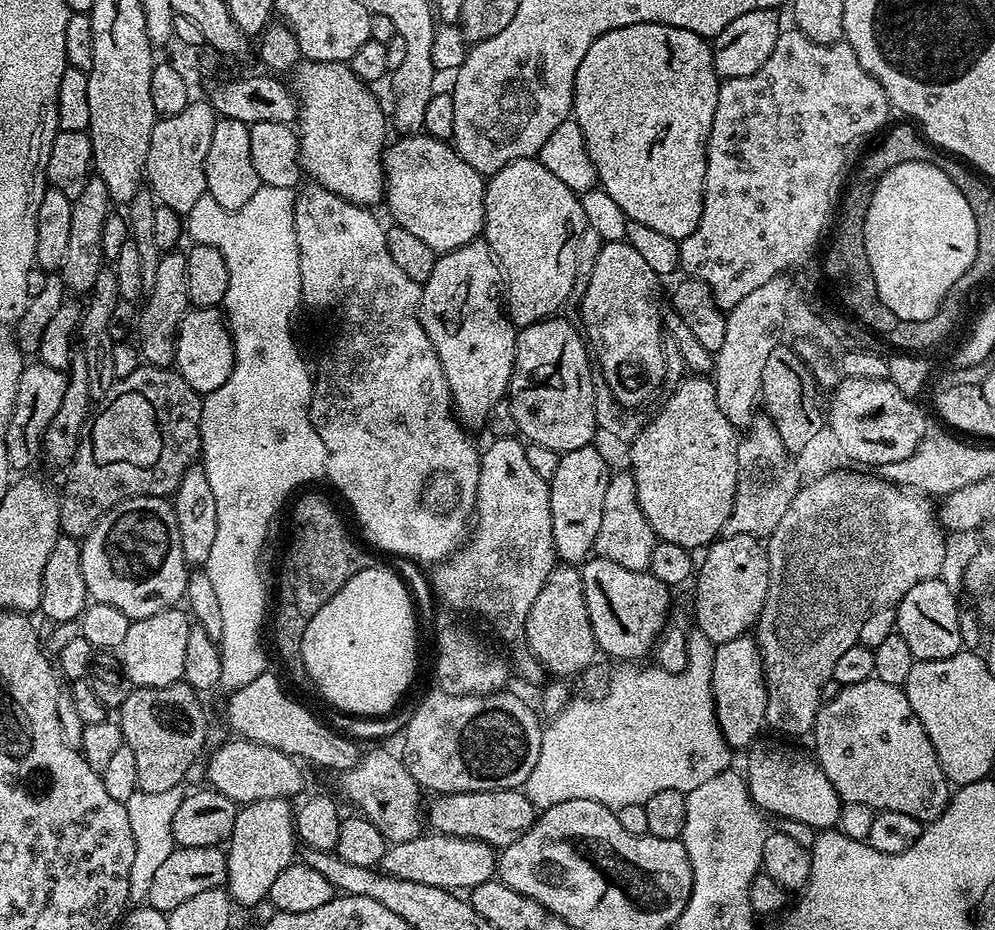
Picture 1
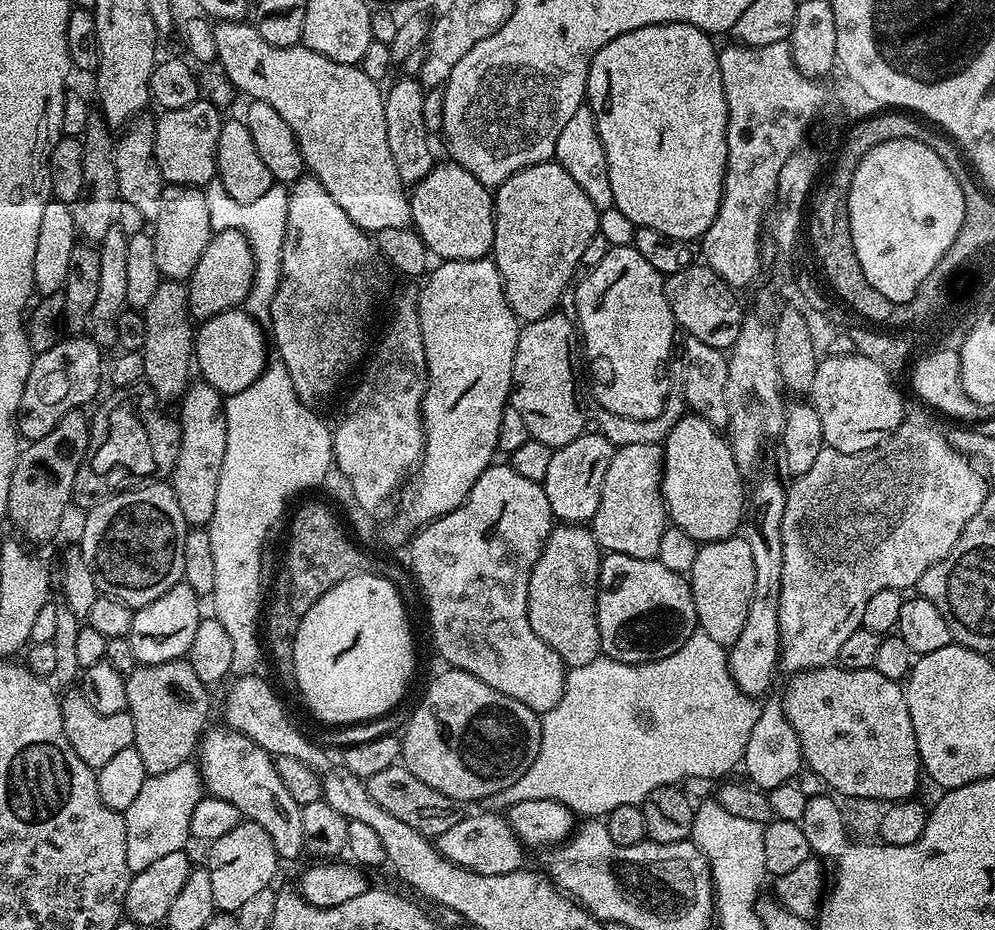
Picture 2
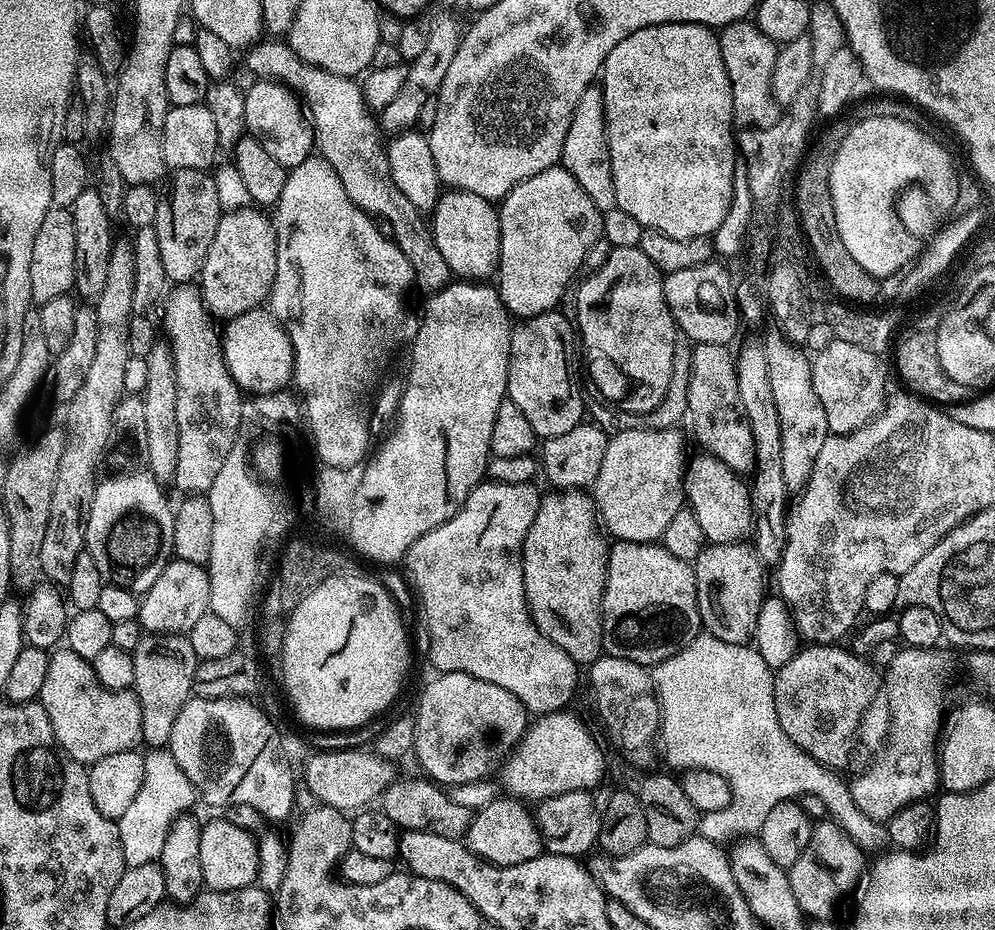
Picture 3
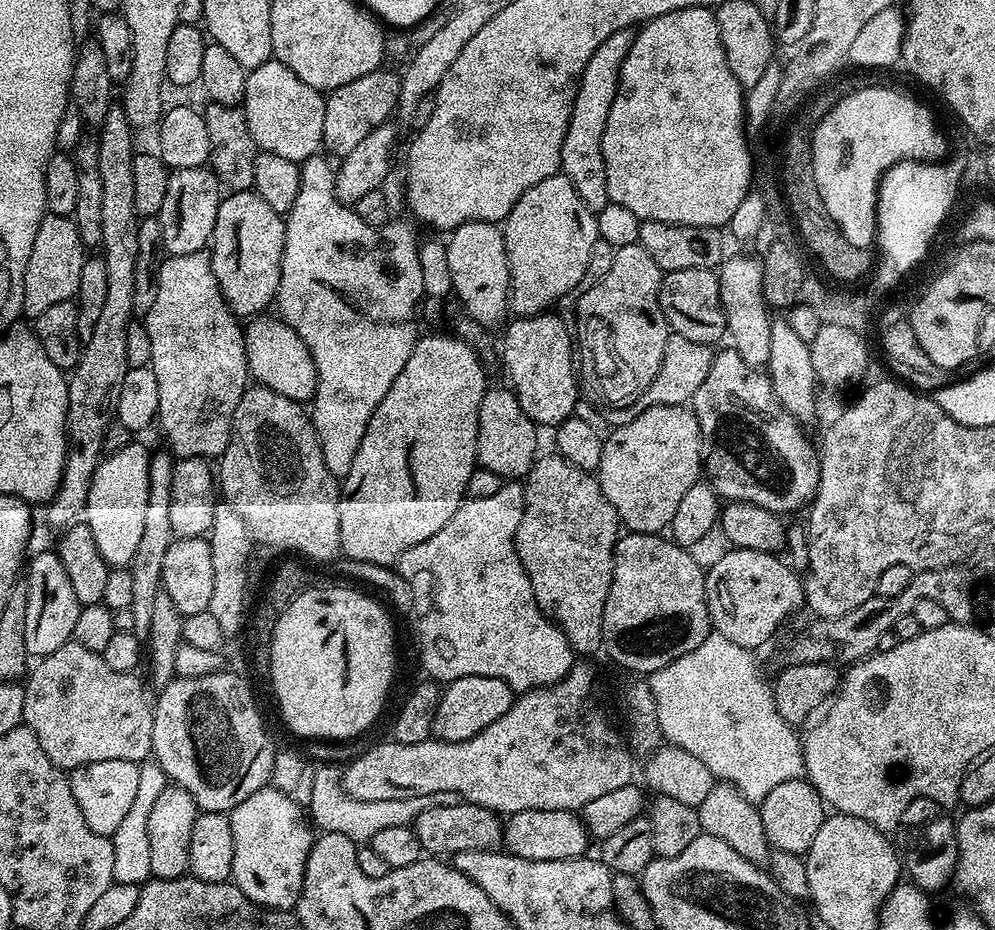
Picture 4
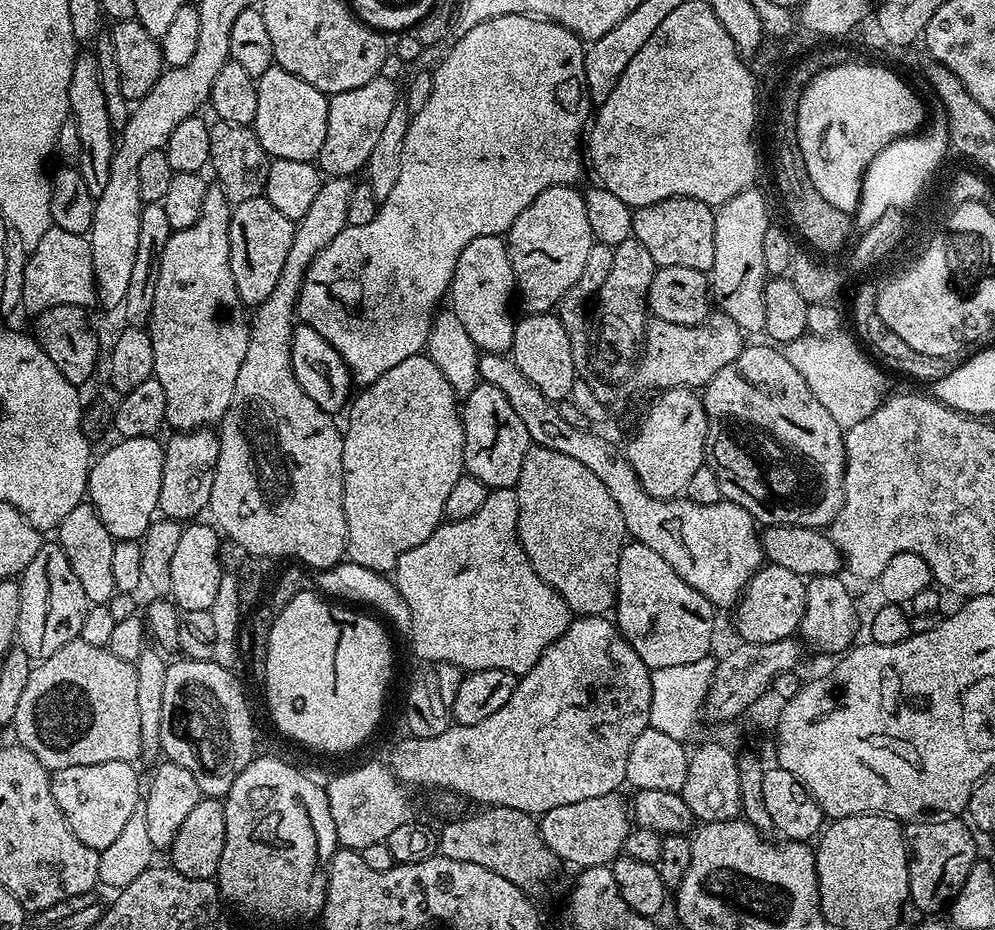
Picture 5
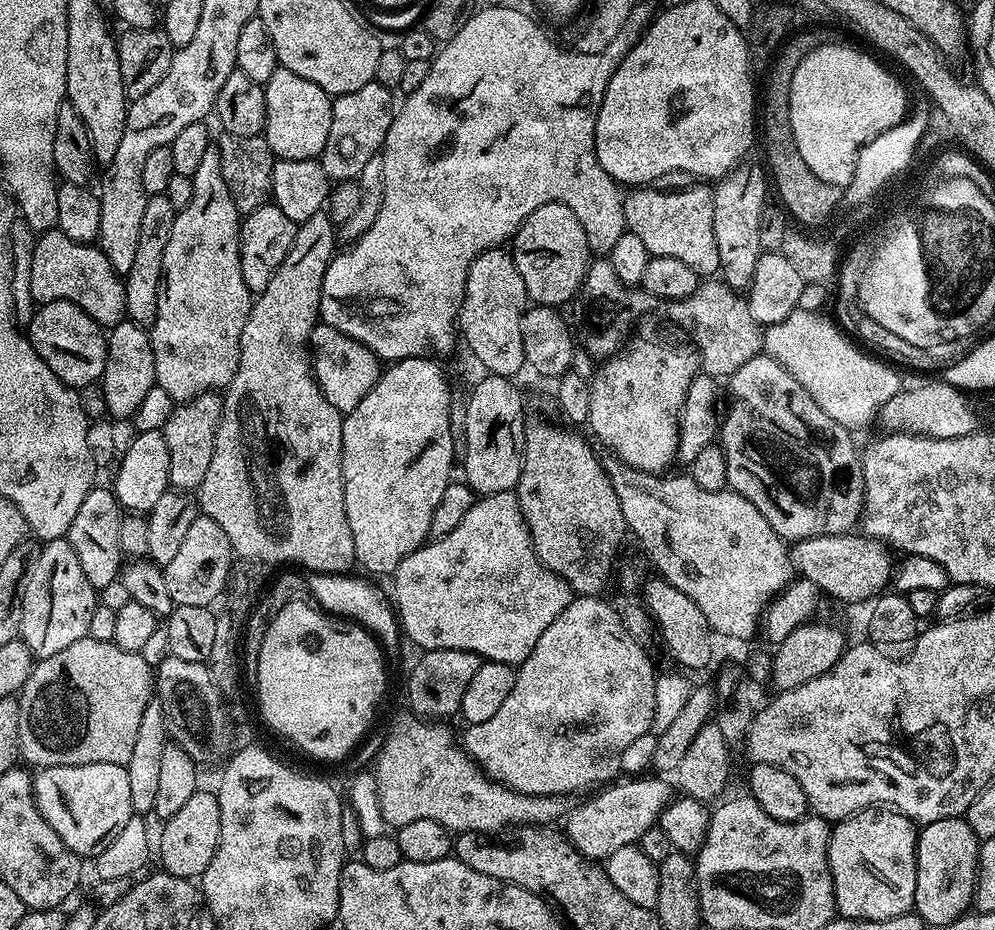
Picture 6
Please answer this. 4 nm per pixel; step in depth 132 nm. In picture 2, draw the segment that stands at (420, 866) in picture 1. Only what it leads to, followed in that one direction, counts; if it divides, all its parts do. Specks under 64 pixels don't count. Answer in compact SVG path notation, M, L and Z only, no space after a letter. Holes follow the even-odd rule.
M480 810L477 816L465 815L438 838L438 847L447 860L478 874L510 874L525 867L525 845L516 837L507 819L492 810Z

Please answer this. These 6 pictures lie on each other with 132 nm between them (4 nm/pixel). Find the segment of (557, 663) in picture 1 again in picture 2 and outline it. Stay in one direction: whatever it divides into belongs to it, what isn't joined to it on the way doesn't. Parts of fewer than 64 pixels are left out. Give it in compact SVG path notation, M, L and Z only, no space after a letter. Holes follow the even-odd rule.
M564 524L553 527L534 562L528 587L530 626L568 668L586 666L601 655L596 617L602 550L591 527Z

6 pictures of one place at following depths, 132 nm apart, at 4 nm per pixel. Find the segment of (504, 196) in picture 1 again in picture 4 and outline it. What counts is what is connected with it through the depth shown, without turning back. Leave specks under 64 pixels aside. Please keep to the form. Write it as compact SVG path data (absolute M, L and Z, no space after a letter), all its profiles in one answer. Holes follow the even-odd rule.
M557 174L538 182L538 186L530 186L530 190L526 190L526 194L522 194L522 198L518 198L514 210L510 210L508 217L502 221L502 231L508 259L508 307L517 317L539 316L547 313L551 309L548 308L551 304L553 307L562 297L576 292L578 282L582 282L582 274L586 274L586 266L590 262L590 250L594 250L594 242L598 239L598 220L586 206L586 202L582 202L582 198L578 198L578 190L574 190L574 186L570 186L570 182L563 174Z

